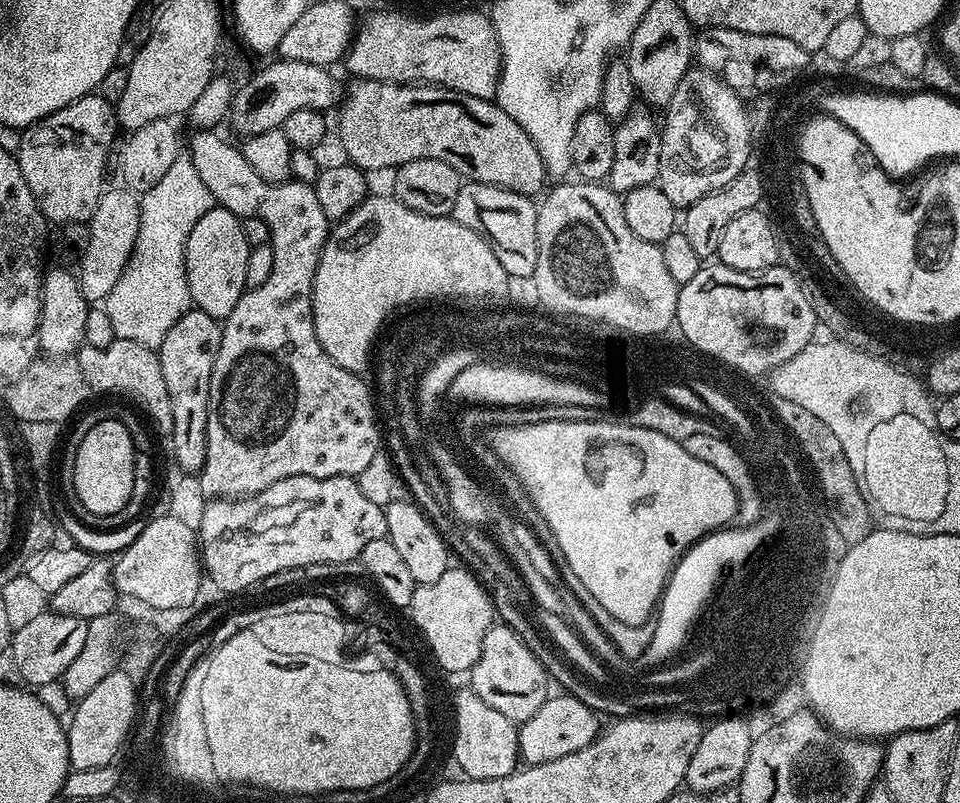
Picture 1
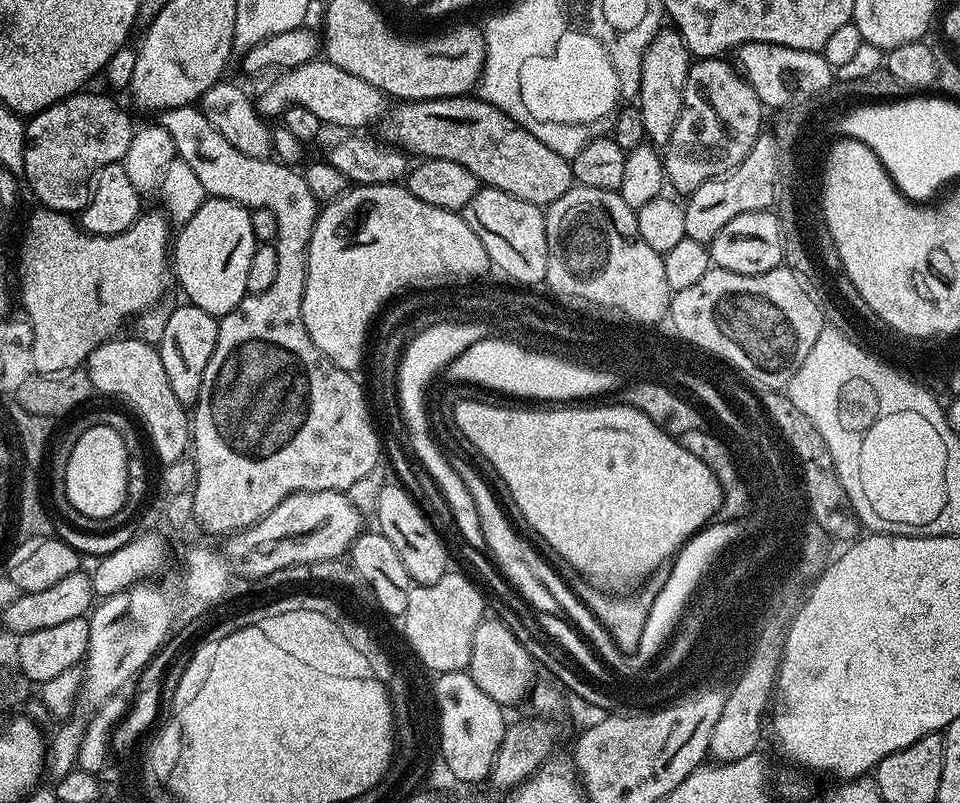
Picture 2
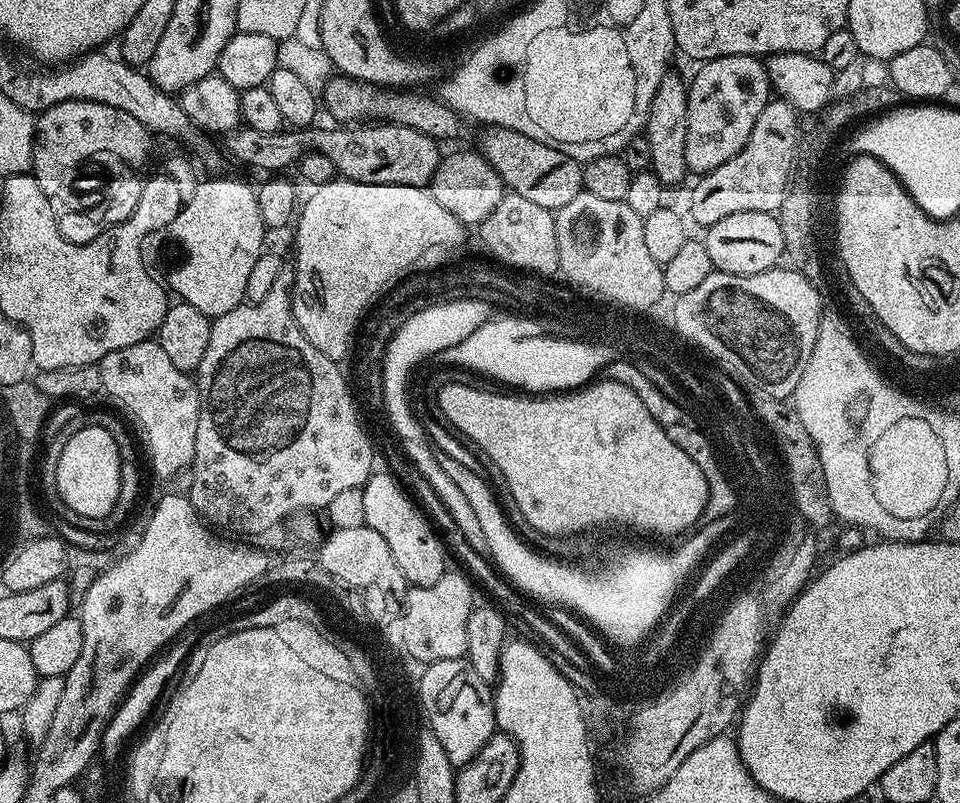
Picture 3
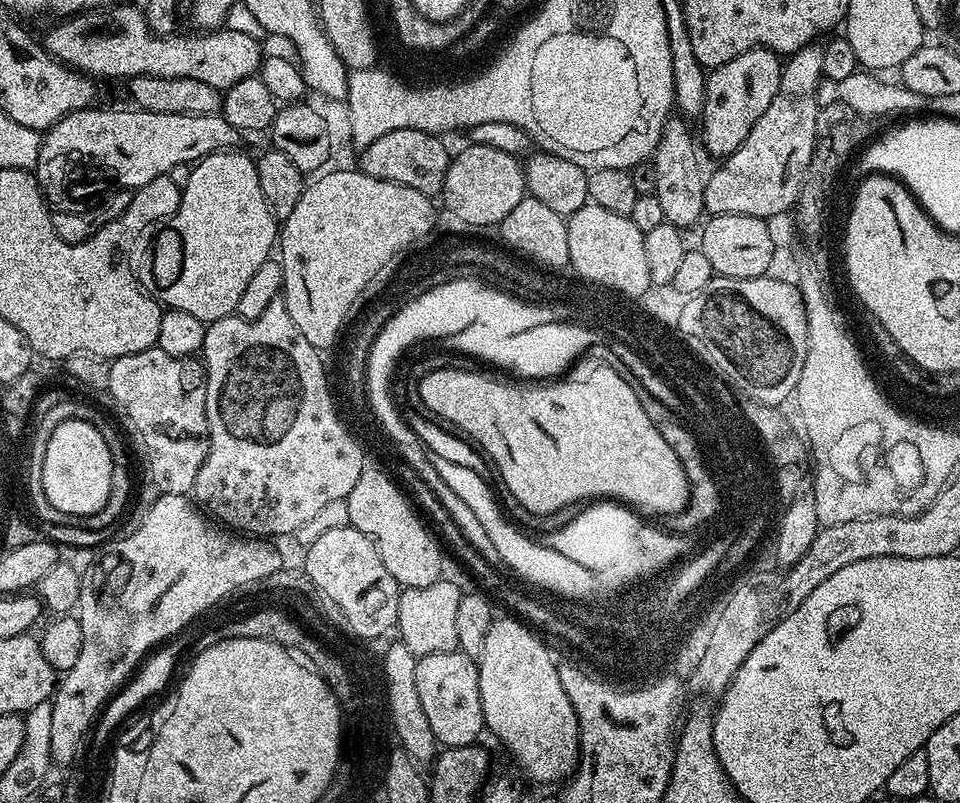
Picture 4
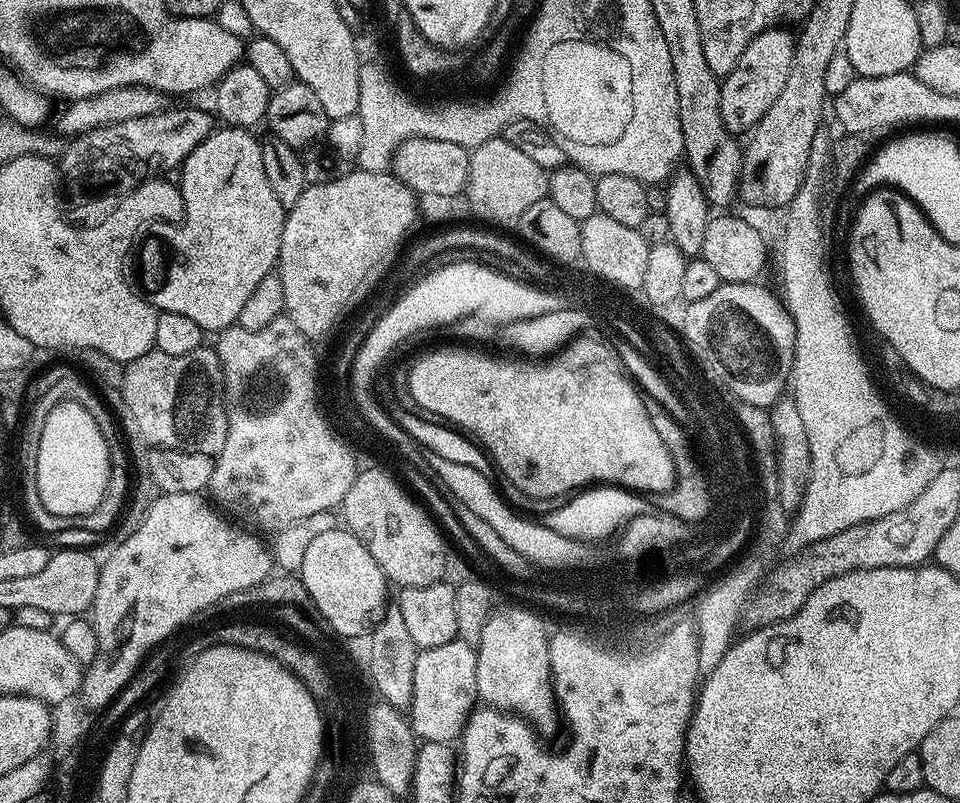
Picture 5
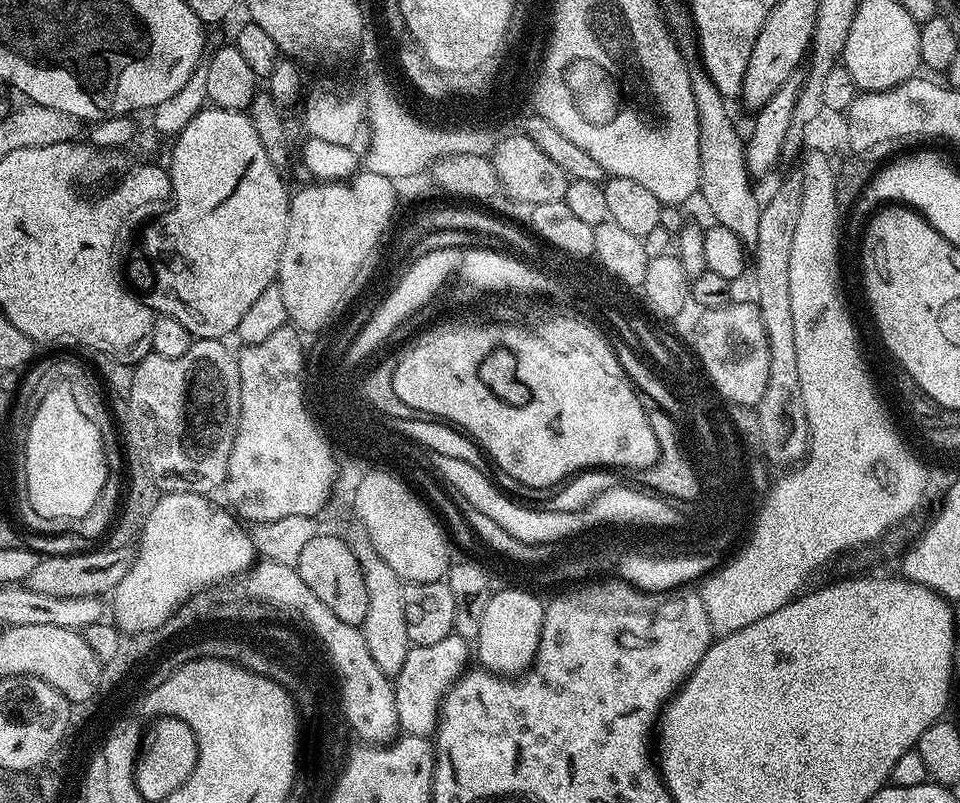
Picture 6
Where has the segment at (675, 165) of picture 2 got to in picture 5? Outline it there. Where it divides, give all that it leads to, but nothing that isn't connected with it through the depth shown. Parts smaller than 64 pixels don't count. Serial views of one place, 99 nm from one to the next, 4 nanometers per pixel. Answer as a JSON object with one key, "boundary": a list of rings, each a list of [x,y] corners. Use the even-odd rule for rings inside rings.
{"boundary":[[[777,26],[767,28],[758,34],[742,50],[742,58],[730,70],[728,76],[723,77],[720,85],[720,105],[722,106],[722,120],[734,134],[751,133],[757,122],[774,106],[778,94],[782,94],[782,86],[786,86],[786,78],[790,74],[790,62],[794,62],[796,36],[787,32],[787,27]]]}

